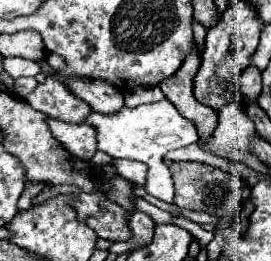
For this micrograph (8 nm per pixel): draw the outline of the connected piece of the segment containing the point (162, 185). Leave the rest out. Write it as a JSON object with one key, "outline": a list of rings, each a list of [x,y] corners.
{"outline":[[[162,99],[158,103],[150,105],[138,105],[134,109],[120,109],[114,115],[102,115],[102,113],[92,113],[86,123],[94,125],[98,131],[98,151],[108,153],[114,159],[136,159],[148,165],[148,179],[146,179],[146,193],[172,203],[174,199],[174,185],[168,169],[160,169],[160,157],[164,157],[168,151],[178,149],[178,147],[188,147],[192,143],[198,143],[198,131],[192,121],[182,117],[178,109],[168,101]]]}

